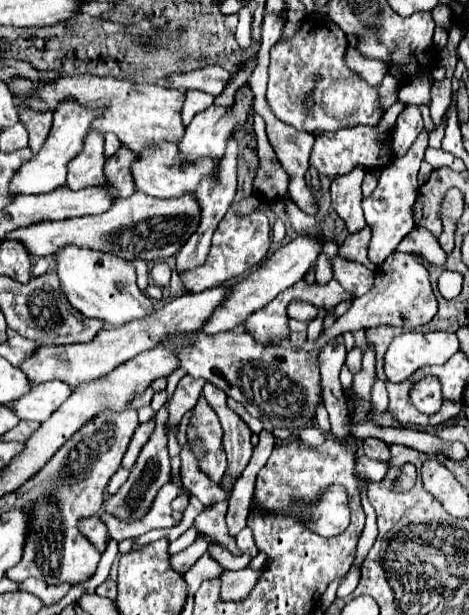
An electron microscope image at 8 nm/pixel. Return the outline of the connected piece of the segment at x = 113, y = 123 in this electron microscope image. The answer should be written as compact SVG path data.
M79 74L79 76L63 76L39 90L41 104L31 102L31 108L35 110L55 110L57 100L63 100L65 96L73 96L85 106L99 108L105 106L105 116L99 116L93 122L93 130L97 132L113 132L119 136L121 144L127 148L141 152L145 150L145 144L157 144L161 140L177 144L185 134L185 124L181 118L181 108L185 104L185 92L181 90L167 90L161 86L149 86L149 84L133 84L129 80L117 80L117 78L99 78L91 74Z

